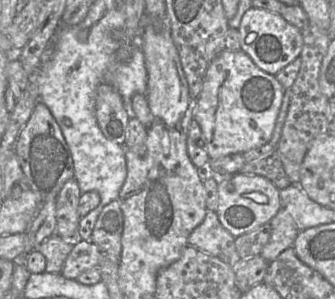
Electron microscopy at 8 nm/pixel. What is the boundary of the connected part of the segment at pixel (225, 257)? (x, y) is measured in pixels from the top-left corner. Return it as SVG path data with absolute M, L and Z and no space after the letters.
M207 209L203 222L189 235L188 244L218 257L233 268L241 260L235 238L222 226L216 212Z

